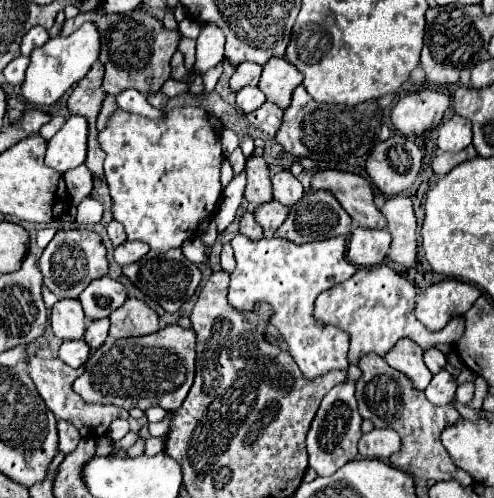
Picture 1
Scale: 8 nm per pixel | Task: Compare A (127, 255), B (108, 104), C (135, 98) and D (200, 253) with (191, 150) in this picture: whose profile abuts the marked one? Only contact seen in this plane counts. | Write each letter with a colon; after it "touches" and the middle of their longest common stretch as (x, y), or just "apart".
A: touches (140, 241)
B: touches (106, 120)
C: touches (140, 114)
D: touches (188, 239)

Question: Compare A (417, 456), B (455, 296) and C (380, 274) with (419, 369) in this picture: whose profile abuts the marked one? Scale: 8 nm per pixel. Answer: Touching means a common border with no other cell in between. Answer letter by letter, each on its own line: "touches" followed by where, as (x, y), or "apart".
A: touches (403, 374)
B: apart
C: touches (405, 337)

